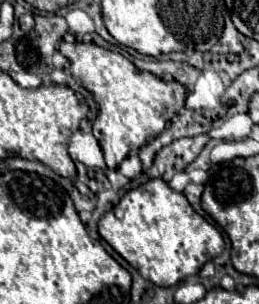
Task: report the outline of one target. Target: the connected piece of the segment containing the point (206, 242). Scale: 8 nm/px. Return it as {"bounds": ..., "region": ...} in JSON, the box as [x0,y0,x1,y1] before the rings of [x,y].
{"bounds":[98,178,224,286],"region":[[[160,178],[126,192],[118,206],[102,216],[98,232],[130,266],[156,286],[180,284],[184,278],[198,274],[208,260],[214,260],[224,250],[222,234],[194,212],[184,194],[174,192]]]}

